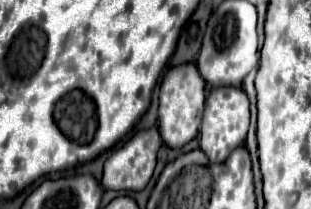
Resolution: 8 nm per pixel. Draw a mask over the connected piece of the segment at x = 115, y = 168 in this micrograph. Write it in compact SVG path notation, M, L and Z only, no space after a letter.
M157 127L137 131L107 157L101 185L117 191L141 191L153 175L161 143Z

